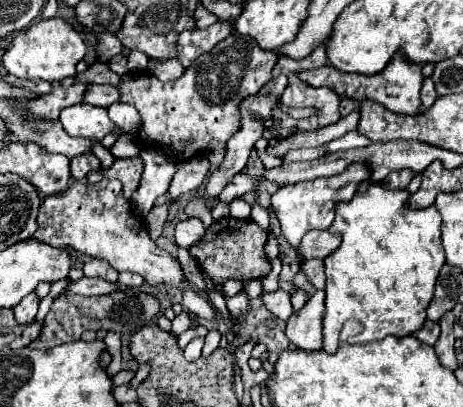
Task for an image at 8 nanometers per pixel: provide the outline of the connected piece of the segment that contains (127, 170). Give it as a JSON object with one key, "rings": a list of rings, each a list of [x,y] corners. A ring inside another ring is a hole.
{"rings":[[[134,156],[134,158],[118,158],[106,172],[106,178],[116,178],[124,184],[124,196],[130,200],[132,192],[138,188],[140,184],[140,176],[142,176],[142,158]]]}

